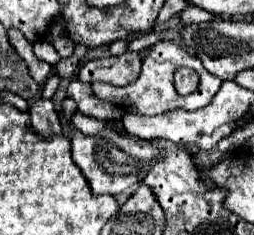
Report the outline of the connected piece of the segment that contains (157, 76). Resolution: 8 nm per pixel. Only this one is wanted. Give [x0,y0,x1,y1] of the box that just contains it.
[92,41,222,115]

